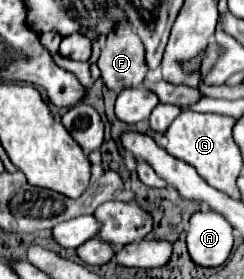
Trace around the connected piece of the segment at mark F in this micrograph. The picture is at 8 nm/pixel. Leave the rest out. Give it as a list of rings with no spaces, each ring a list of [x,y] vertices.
[[[125,20],[117,22],[107,34],[97,66],[105,86],[115,92],[143,84],[149,70],[145,66],[145,48]]]

